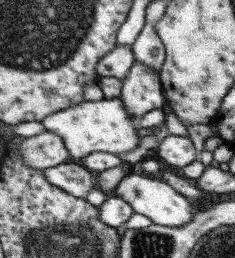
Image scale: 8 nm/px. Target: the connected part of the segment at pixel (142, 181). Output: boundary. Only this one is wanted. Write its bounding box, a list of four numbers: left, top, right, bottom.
[116,173,195,226]

